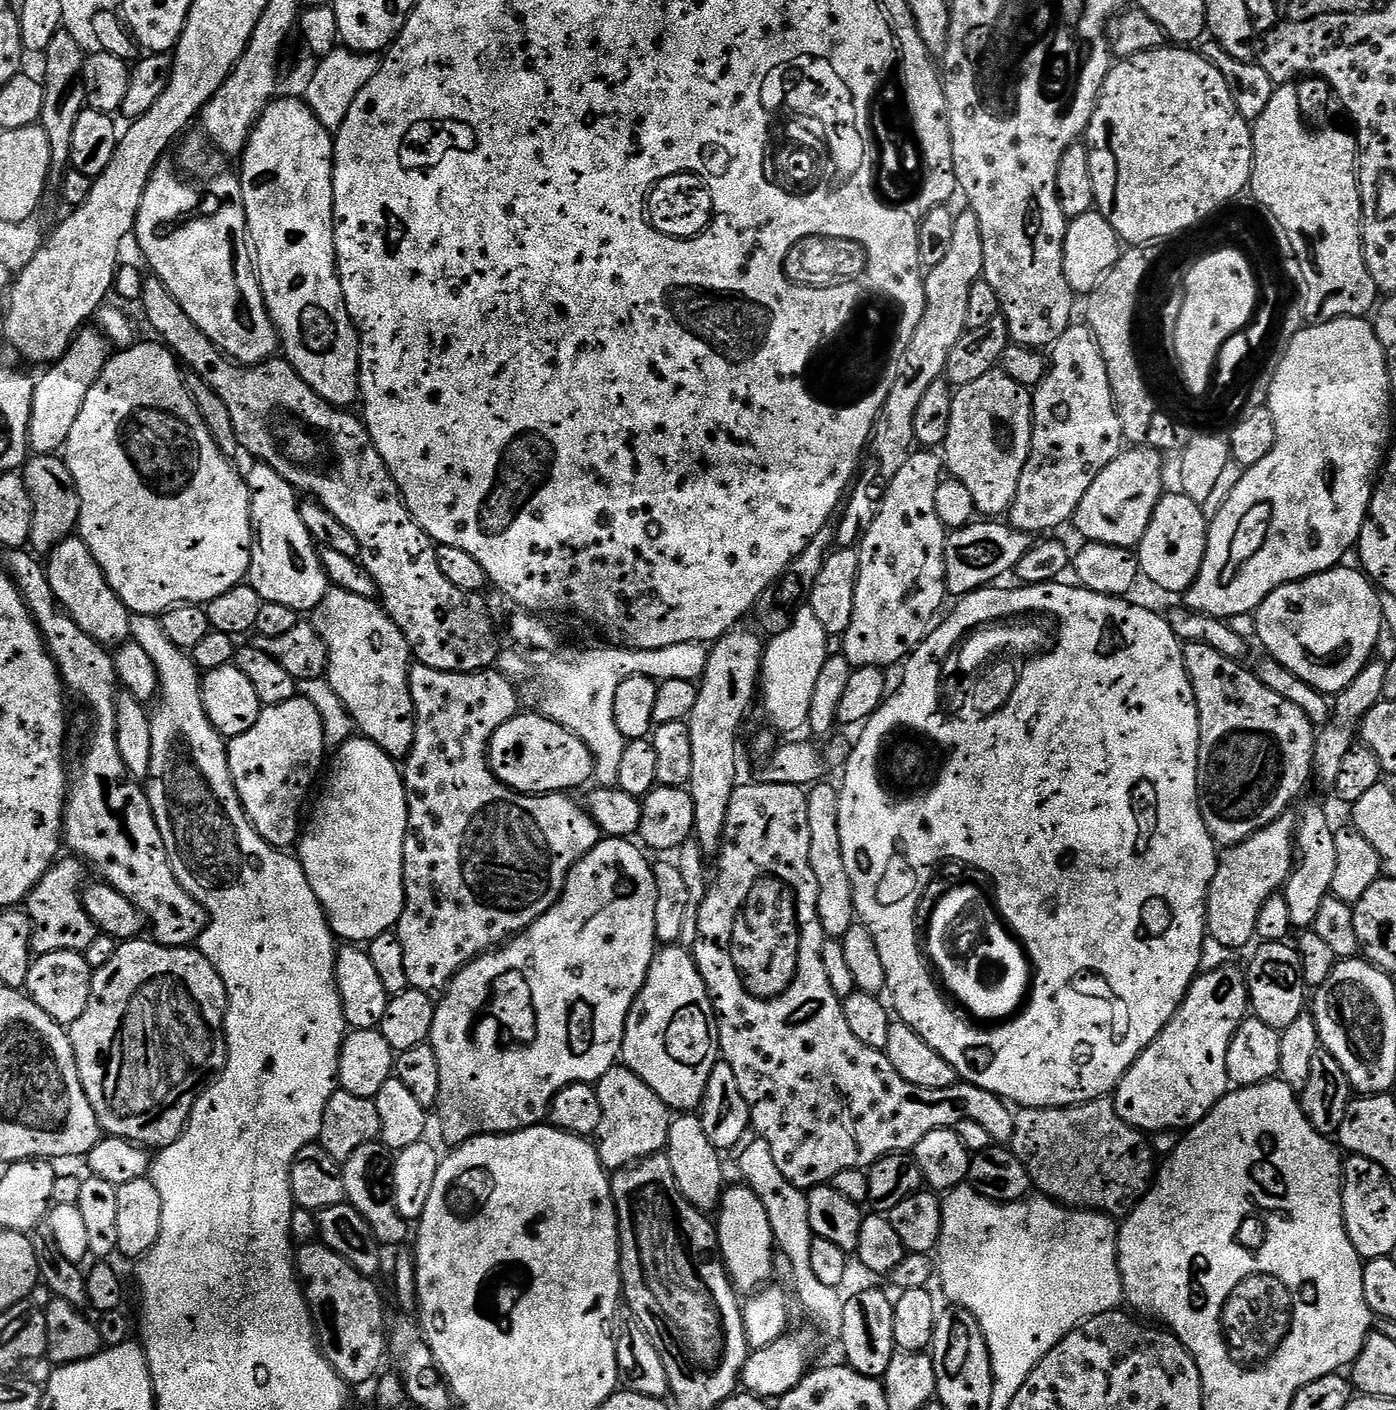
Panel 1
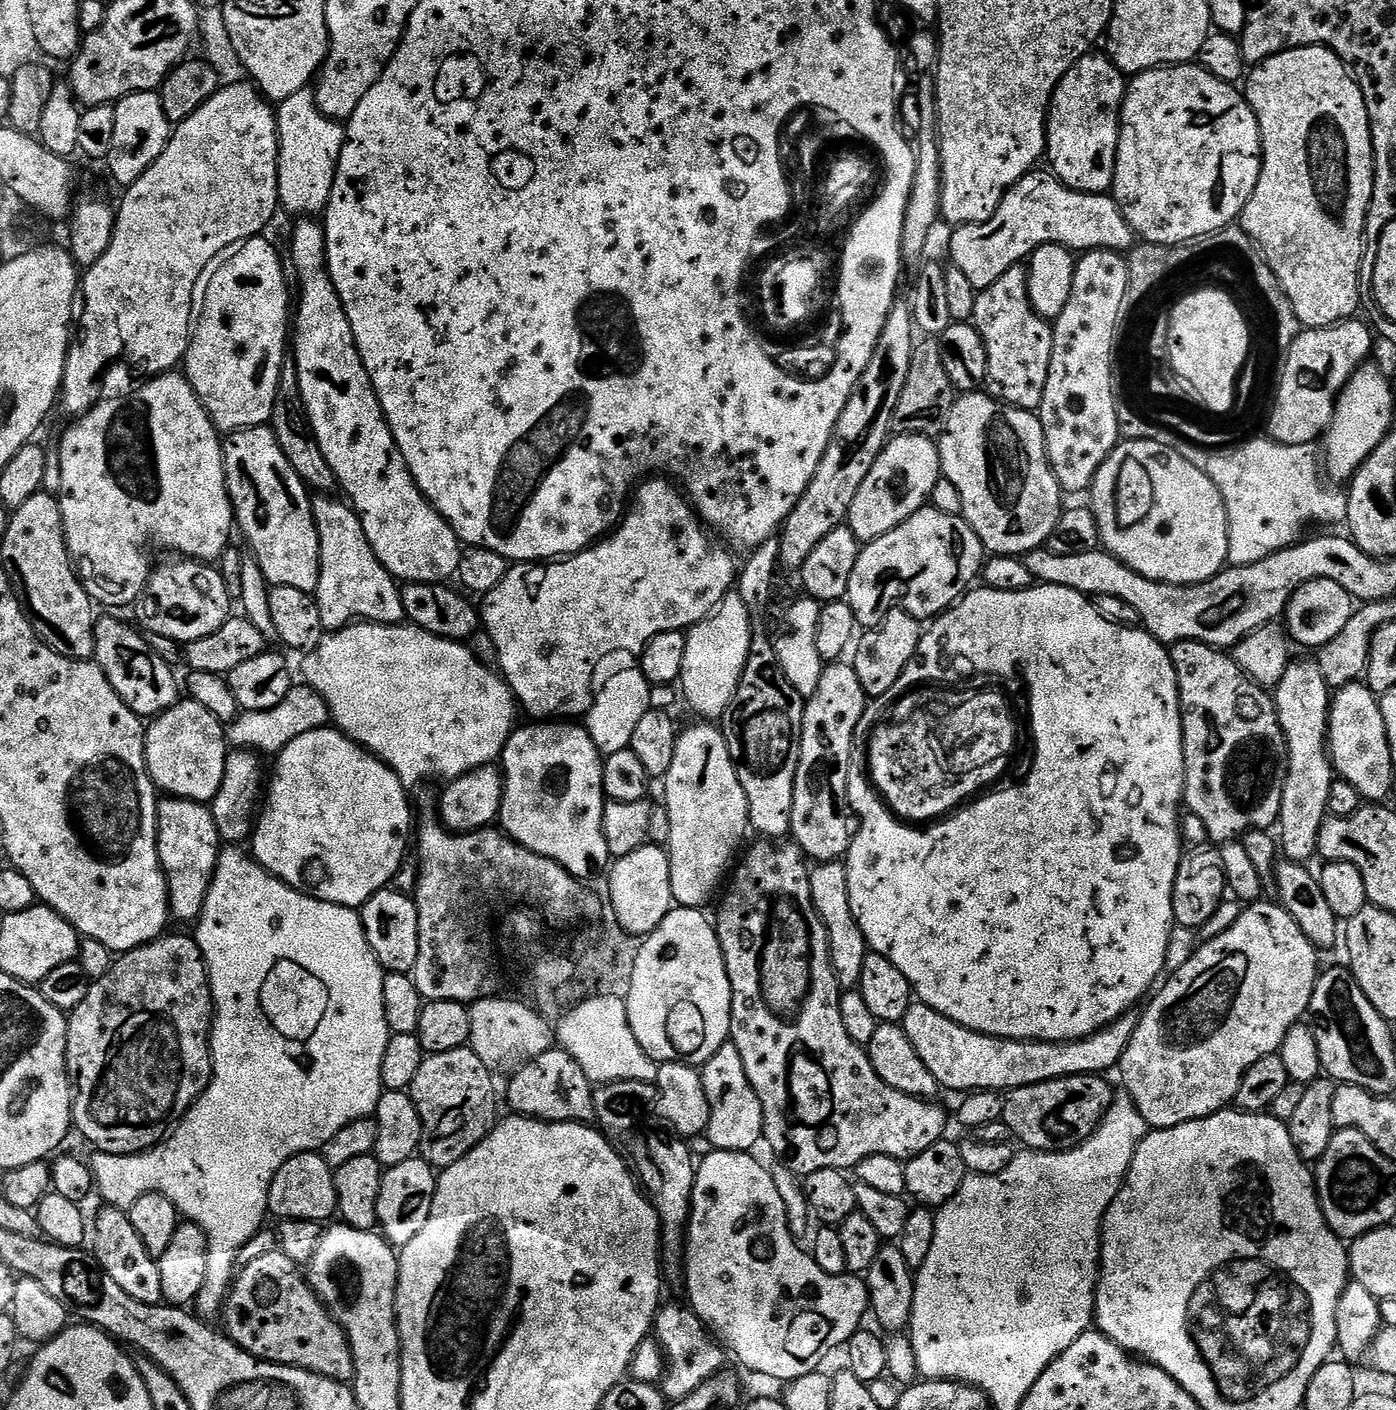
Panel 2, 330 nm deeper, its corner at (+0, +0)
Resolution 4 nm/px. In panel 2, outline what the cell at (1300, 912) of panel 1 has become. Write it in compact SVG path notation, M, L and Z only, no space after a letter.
M1300 660L1289 663L1282 682L1274 689L1276 713L1288 743L1288 773L1282 790L1278 848L1283 859L1304 864L1317 855L1318 834L1329 815L1328 799L1334 779L1332 757L1328 755L1328 713L1330 689L1322 678L1319 663Z

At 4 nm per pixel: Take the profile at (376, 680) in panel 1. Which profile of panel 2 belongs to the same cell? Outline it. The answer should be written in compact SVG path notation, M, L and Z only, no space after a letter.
M320 494L312 502L312 513L320 539L320 577L314 599L322 626L328 632L338 632L357 621L370 624L405 623L401 585L396 577L382 567L374 554L356 509L343 499L332 498L331 495Z

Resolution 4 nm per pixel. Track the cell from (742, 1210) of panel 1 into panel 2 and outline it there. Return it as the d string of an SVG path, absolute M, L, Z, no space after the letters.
M719 1150L709 1151L709 1156L699 1161L697 1170L696 1170L696 1181L694 1182L694 1190L692 1191L692 1213L688 1216L688 1226L686 1229L686 1268L688 1264L688 1300L687 1303L690 1305L693 1312L696 1313L696 1317L704 1323L704 1327L708 1329L709 1332L712 1333L713 1337L729 1353L732 1352L736 1355L736 1360L741 1364L744 1368L749 1368L752 1372L757 1372L760 1376L769 1376L772 1380L782 1380L781 1382L789 1382L794 1379L803 1378L810 1374L811 1372L817 1371L821 1367L820 1363L823 1362L824 1359L827 1358L828 1355L831 1354L835 1348L843 1349L845 1345L847 1345L848 1339L852 1337L855 1332L860 1331L860 1323L862 1322L862 1318L865 1314L870 1310L870 1305L868 1303L868 1285L865 1283L863 1279L859 1275L856 1274L845 1274L843 1276L831 1276L830 1274L826 1274L826 1270L822 1270L822 1266L818 1266L818 1262L811 1256L807 1251L804 1252L799 1248L797 1237L792 1236L790 1229L788 1228L788 1216L786 1212L786 1205L782 1202L782 1197L778 1194L778 1189L774 1186L774 1178L772 1177L771 1171L766 1167L763 1168L762 1165L759 1164L758 1161L755 1160L755 1155L746 1153L746 1152L722 1152Z

